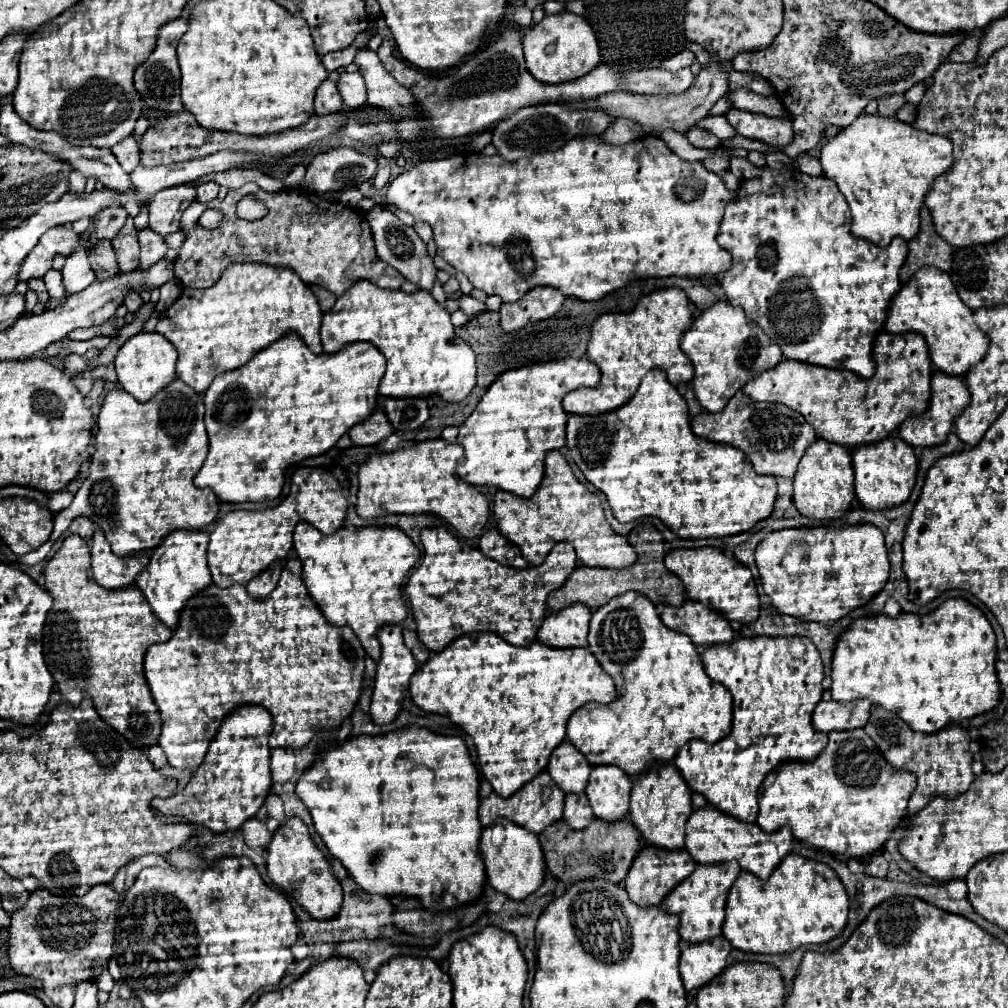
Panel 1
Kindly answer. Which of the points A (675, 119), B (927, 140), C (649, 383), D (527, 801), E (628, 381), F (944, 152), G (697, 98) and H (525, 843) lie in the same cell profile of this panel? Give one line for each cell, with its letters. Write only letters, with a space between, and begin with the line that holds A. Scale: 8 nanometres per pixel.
A G
B F
C
D
E
H

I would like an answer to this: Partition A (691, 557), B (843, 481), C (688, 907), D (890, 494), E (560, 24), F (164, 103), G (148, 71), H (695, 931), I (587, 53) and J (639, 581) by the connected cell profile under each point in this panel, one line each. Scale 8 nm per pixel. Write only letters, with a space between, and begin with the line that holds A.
A
B
C H
D
E I
F G
J

